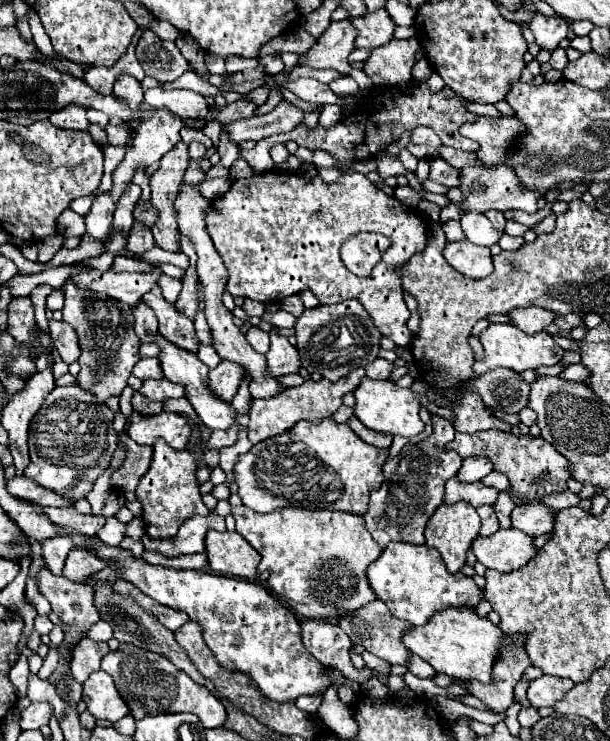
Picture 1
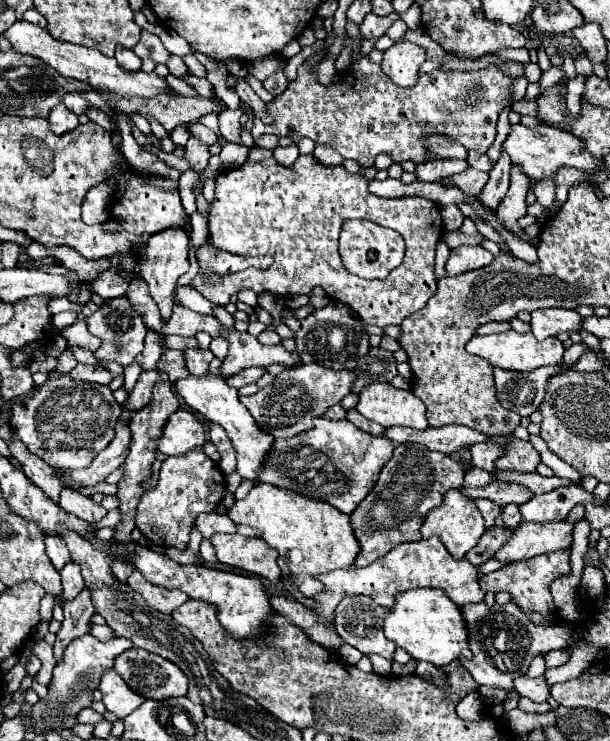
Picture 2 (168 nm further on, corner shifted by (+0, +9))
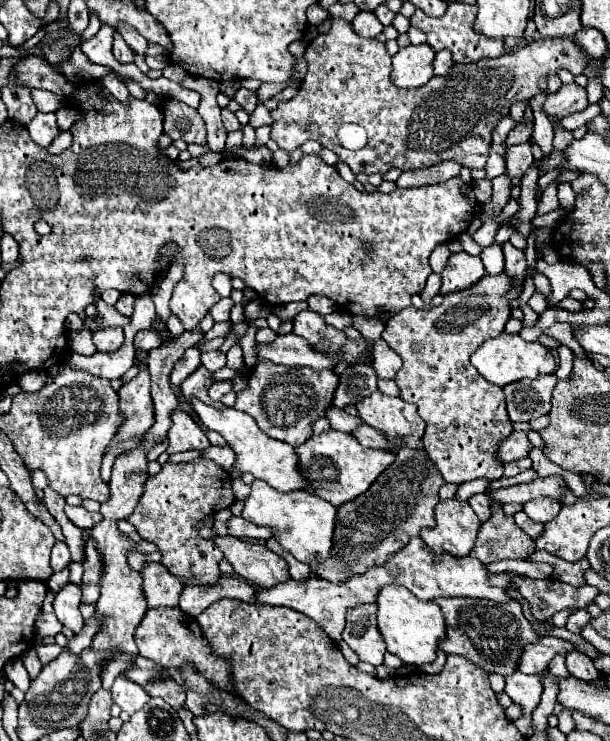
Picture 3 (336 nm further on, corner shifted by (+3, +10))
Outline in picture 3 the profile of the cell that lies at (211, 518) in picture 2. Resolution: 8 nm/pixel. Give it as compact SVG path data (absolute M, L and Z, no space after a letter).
M232 516L228 522L228 534L230 536L238 536L238 538L260 538L260 540L268 540L272 536L272 532L264 526L256 526L248 520L244 520L242 516Z

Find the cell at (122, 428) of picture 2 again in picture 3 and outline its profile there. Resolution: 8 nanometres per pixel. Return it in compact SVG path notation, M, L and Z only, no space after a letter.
M148 370L138 372L136 378L132 378L128 384L124 384L118 390L118 396L120 396L120 412L122 412L124 420L118 426L118 434L114 436L114 442L110 442L108 450L114 444L120 444L124 440L130 440L130 438L146 432L154 422Z

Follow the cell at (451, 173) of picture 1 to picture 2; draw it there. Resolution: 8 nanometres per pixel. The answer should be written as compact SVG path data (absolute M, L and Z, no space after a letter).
M433 159L429 163L419 163L415 169L417 181L441 181L443 177L457 175L467 169L467 163L461 159Z

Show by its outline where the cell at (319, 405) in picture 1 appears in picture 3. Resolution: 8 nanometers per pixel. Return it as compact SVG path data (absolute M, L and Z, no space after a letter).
M260 362L250 372L248 388L238 394L236 410L248 412L260 430L276 440L288 442L294 448L300 446L312 434L312 424L326 414L332 404L334 390L338 386L338 374L334 370L310 370L310 368L286 368L270 362Z

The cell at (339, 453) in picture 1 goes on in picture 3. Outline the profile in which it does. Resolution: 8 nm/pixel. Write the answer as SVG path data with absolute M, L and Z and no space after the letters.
M326 430L322 434L312 434L302 446L296 448L296 454L298 454L300 474L308 480L310 492L322 496L336 508L364 494L372 486L372 482L394 460L394 454L390 450L364 448L352 434L338 432L338 430Z

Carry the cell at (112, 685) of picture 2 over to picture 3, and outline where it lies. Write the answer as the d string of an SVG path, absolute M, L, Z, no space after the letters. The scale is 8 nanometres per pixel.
M122 676L114 680L110 692L112 692L112 700L114 700L124 712L128 712L128 714L138 712L138 710L150 700L150 696L146 694L146 690L144 690L142 686L134 684L134 682L130 682L130 680L122 678Z

